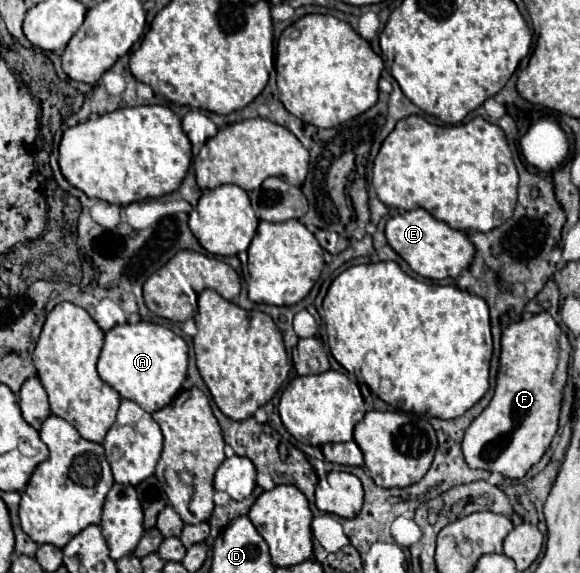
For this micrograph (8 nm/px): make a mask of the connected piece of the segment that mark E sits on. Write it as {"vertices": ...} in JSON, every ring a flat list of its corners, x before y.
{"vertices":[[416,208,410,212,402,212,386,222,386,238,388,244,408,262,408,266,430,280,444,280,448,276,456,278,462,270,466,270,474,262,476,248,466,232,450,228,446,222,436,220,428,210]]}

